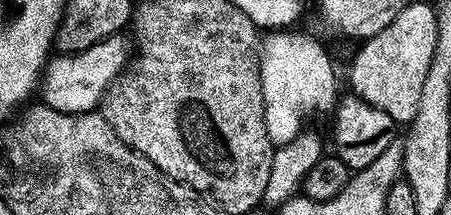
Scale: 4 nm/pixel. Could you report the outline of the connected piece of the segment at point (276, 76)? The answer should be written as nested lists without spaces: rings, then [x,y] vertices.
[[[299,30],[268,33],[261,44],[263,113],[266,132],[277,146],[293,140],[300,133],[311,100],[319,94],[313,82],[327,82],[333,76],[333,64],[324,46],[313,37],[295,31]]]

